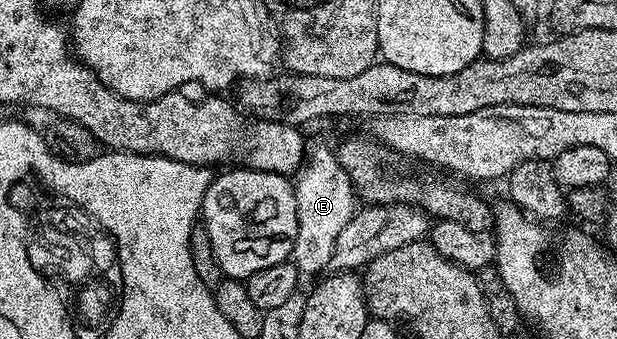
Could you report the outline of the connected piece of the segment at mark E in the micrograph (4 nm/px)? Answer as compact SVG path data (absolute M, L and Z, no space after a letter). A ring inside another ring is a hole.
M316 145L307 150L303 165L294 177L296 206L298 207L298 235L294 239L292 256L293 265L301 274L321 274L328 269L330 255L334 255L334 243L338 235L346 228L346 223L356 213L358 198L356 188L352 186L350 175L338 163L335 152L324 145Z

